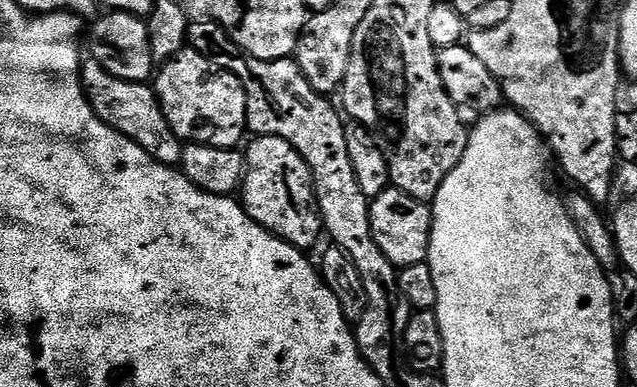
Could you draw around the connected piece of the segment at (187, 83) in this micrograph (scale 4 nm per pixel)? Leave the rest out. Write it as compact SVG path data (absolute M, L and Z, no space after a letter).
M185 48L169 62L163 63L155 75L154 89L162 112L181 143L197 142L203 146L230 150L239 147L240 141L245 141L248 101L243 84L238 76L214 64L197 50Z

